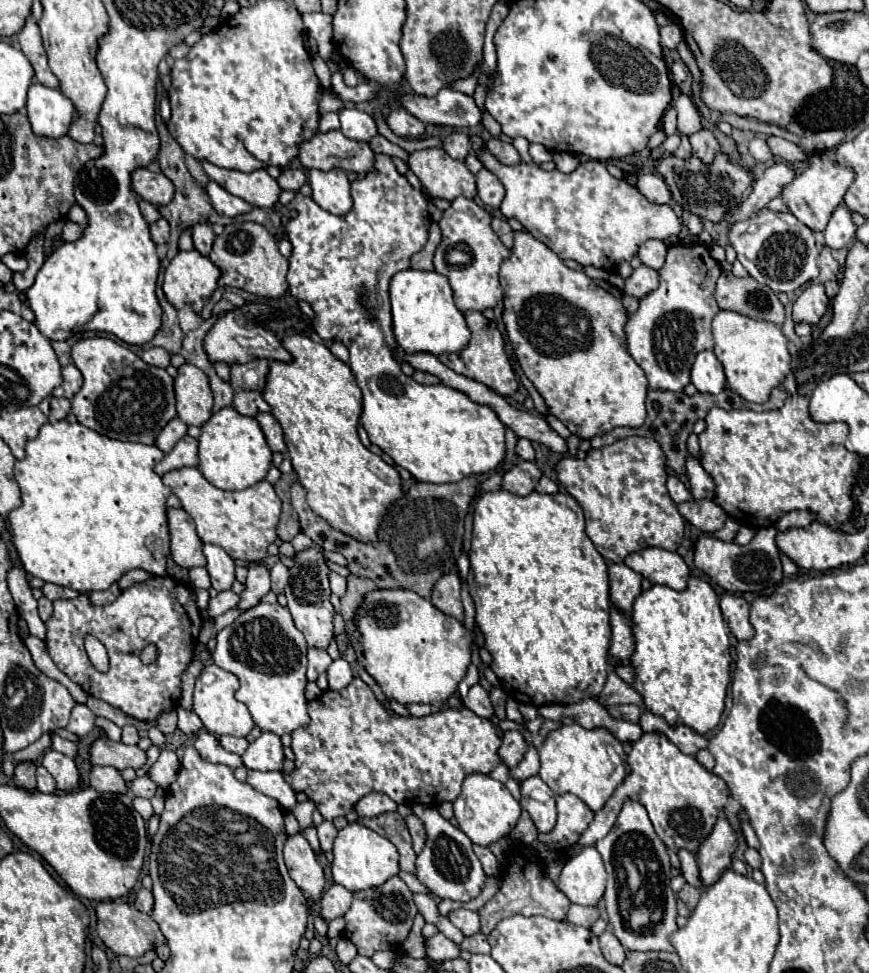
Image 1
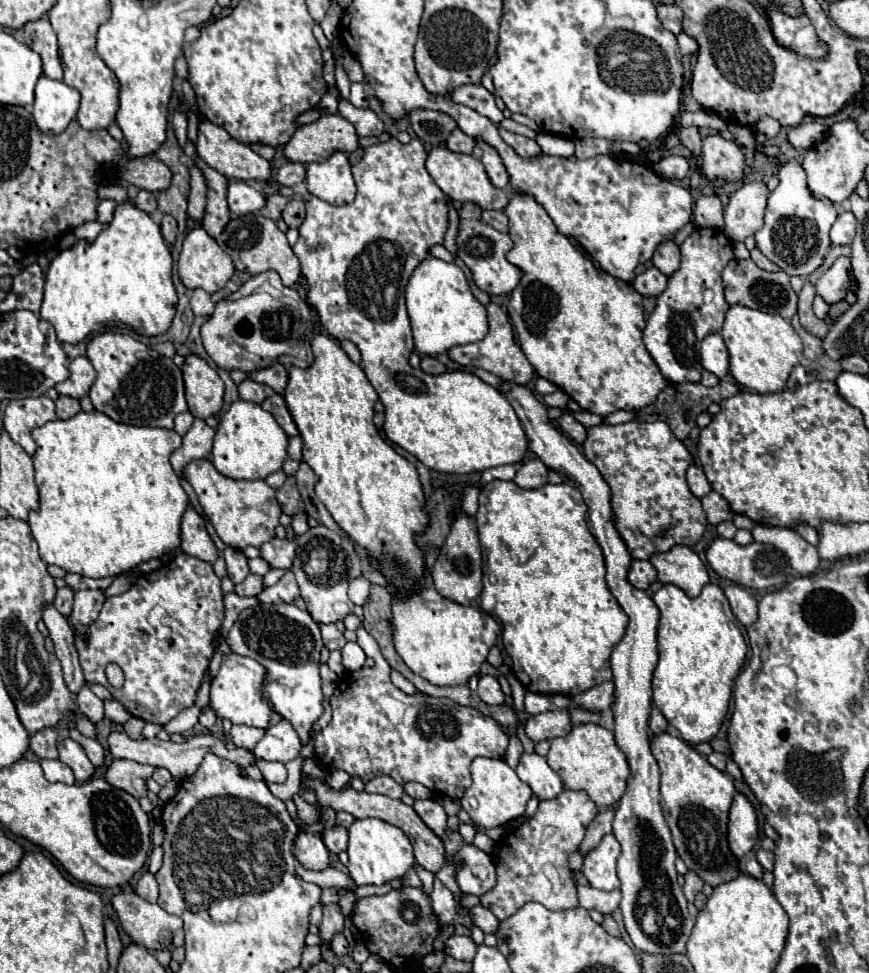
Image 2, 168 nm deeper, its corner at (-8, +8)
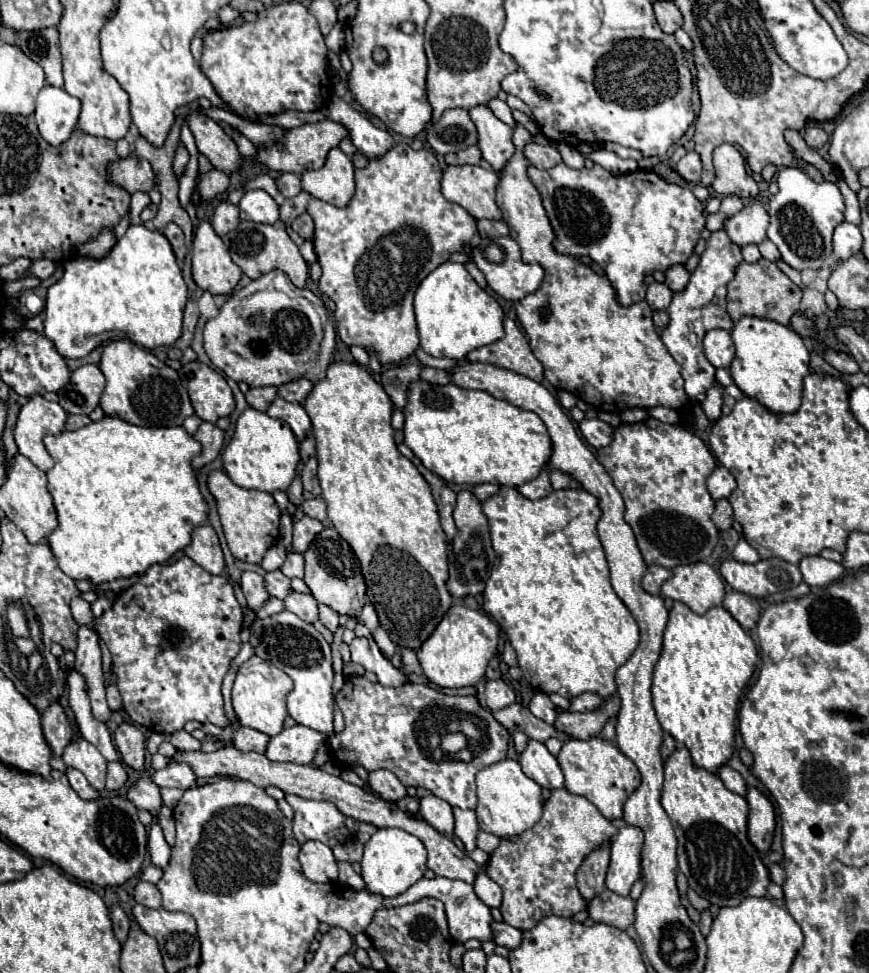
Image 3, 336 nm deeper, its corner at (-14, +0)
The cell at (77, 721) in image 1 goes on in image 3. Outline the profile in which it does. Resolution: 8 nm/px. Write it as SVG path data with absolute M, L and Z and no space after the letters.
M79 625L75 657L77 657L75 669L81 675L85 675L85 681L87 681L93 717L99 721L107 721L111 717L111 711L109 711L107 701L105 701L103 671L101 671L101 649L99 649L97 631L93 627Z

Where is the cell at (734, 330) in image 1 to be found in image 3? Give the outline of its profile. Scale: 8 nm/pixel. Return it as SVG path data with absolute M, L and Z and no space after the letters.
M741 317L731 329L735 359L729 367L735 385L773 413L793 413L801 405L803 377L809 371L809 351L799 333L771 319Z

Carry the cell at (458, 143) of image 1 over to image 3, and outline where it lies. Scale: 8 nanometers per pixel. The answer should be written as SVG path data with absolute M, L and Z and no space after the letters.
M471 145L463 151L447 153L445 161L447 161L447 165L477 165L481 161L481 151L477 145Z

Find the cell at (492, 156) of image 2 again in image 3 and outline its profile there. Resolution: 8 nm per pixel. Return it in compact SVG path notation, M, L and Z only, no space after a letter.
M485 105L473 107L469 111L477 133L479 133L479 149L483 153L483 159L493 167L495 173L501 175L503 167L515 153L515 145L511 143L511 133L513 129L499 121Z

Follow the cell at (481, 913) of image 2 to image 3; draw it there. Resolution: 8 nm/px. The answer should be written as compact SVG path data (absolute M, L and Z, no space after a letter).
M493 921L491 929L493 929L493 941L497 945L503 945L507 949L519 947L519 943L521 943L521 931L519 929L515 929L515 927L511 927L511 925L503 923L503 921L501 923Z

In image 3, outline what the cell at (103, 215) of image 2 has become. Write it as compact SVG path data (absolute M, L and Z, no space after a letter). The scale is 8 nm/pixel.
M133 193L131 195L131 205L129 205L129 219L131 223L141 223L139 213L143 211L143 207L147 207L151 203L147 193Z

